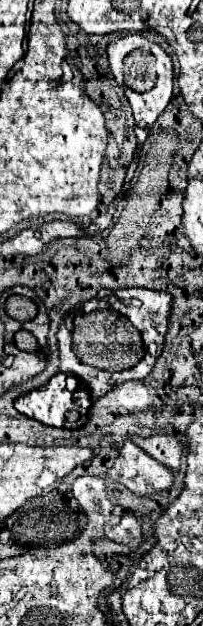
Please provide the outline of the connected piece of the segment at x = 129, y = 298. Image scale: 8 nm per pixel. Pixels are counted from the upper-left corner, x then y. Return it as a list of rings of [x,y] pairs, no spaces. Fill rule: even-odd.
[[[120,289],[116,291],[116,299],[120,305],[130,305],[130,313],[124,315],[134,327],[144,335],[144,355],[148,355],[148,363],[156,363],[156,359],[162,353],[164,347],[164,335],[168,333],[168,319],[172,311],[172,295],[170,293],[160,293],[160,291],[150,291],[150,289]]]

